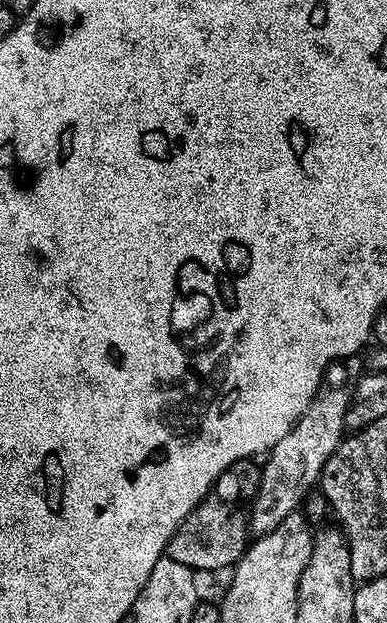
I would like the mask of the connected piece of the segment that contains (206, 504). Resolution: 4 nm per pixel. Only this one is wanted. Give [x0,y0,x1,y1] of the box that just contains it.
[165,458,261,573]

